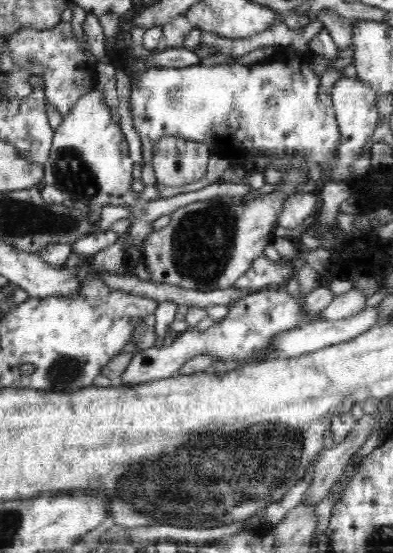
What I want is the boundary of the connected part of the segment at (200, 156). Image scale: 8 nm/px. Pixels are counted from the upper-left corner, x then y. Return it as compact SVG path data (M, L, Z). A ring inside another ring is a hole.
M161 137L152 150L156 182L163 186L183 186L197 182L207 174L207 162L213 154L203 143L191 139Z

